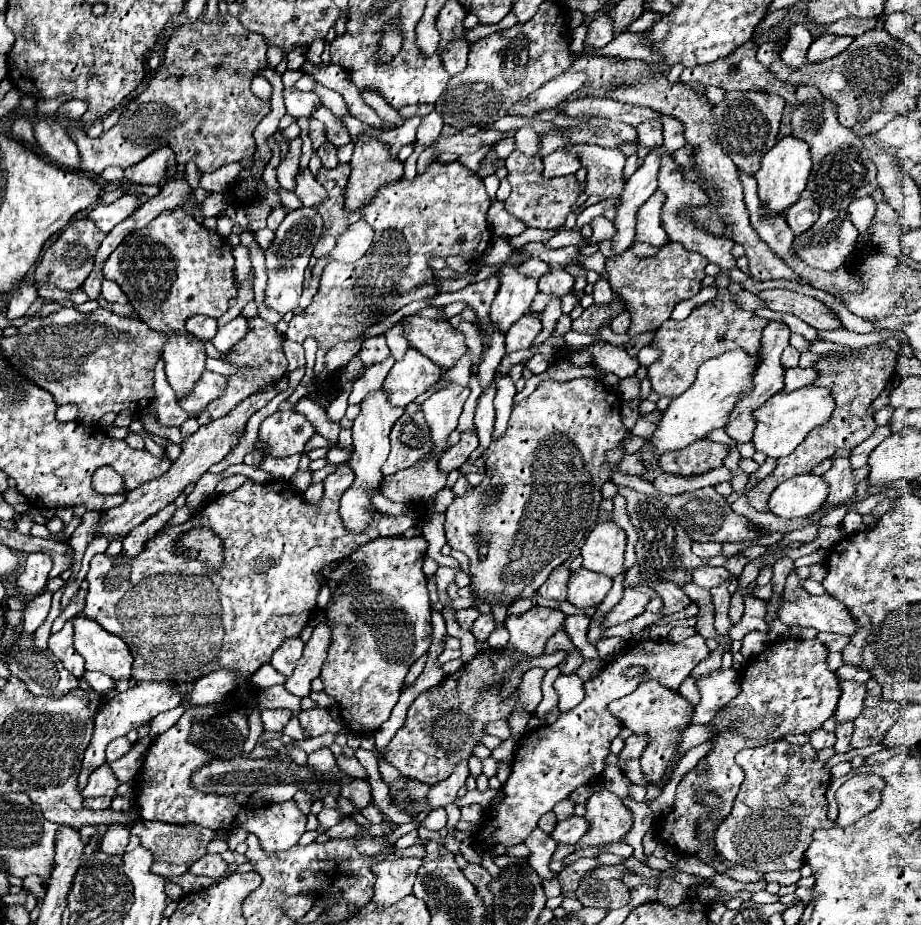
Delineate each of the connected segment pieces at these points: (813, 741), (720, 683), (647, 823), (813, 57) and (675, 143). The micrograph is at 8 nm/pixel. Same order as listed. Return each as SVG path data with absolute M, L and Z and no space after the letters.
M814 729L814 731L810 733L810 745L812 745L814 749L834 747L834 743L836 743L834 733L828 733L828 731L824 731L824 729Z
M720 669L698 681L698 689L702 699L694 709L694 723L710 723L714 715L740 693L740 673L734 669Z
M622 799L624 801L624 805L634 813L634 827L632 827L632 831L624 837L624 843L628 843L628 845L632 845L634 847L634 859L638 859L640 863L644 863L646 865L646 855L642 853L642 837L654 827L654 823L656 823L656 817L654 817L654 813L652 813L652 809L648 807L648 803L638 803L638 801L634 801L634 799Z
M824 33L822 37L812 41L812 45L808 49L808 61L816 63L816 61L836 57L838 53L842 53L850 45L852 39L854 37L842 37L842 35L834 35L834 33Z
M662 115L662 125L664 125L664 147L668 149L668 153L682 149L684 147L684 137L682 137L684 127L680 127L680 123L674 117L664 117L664 115Z

